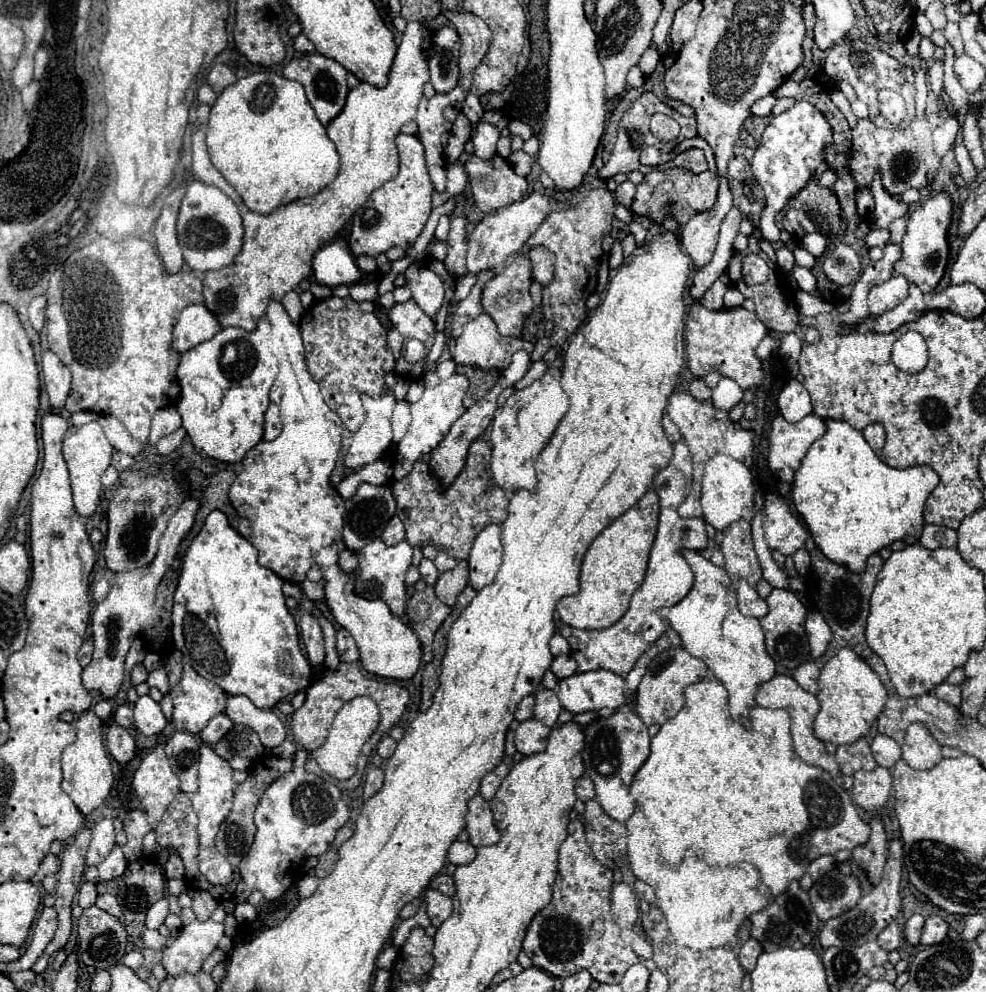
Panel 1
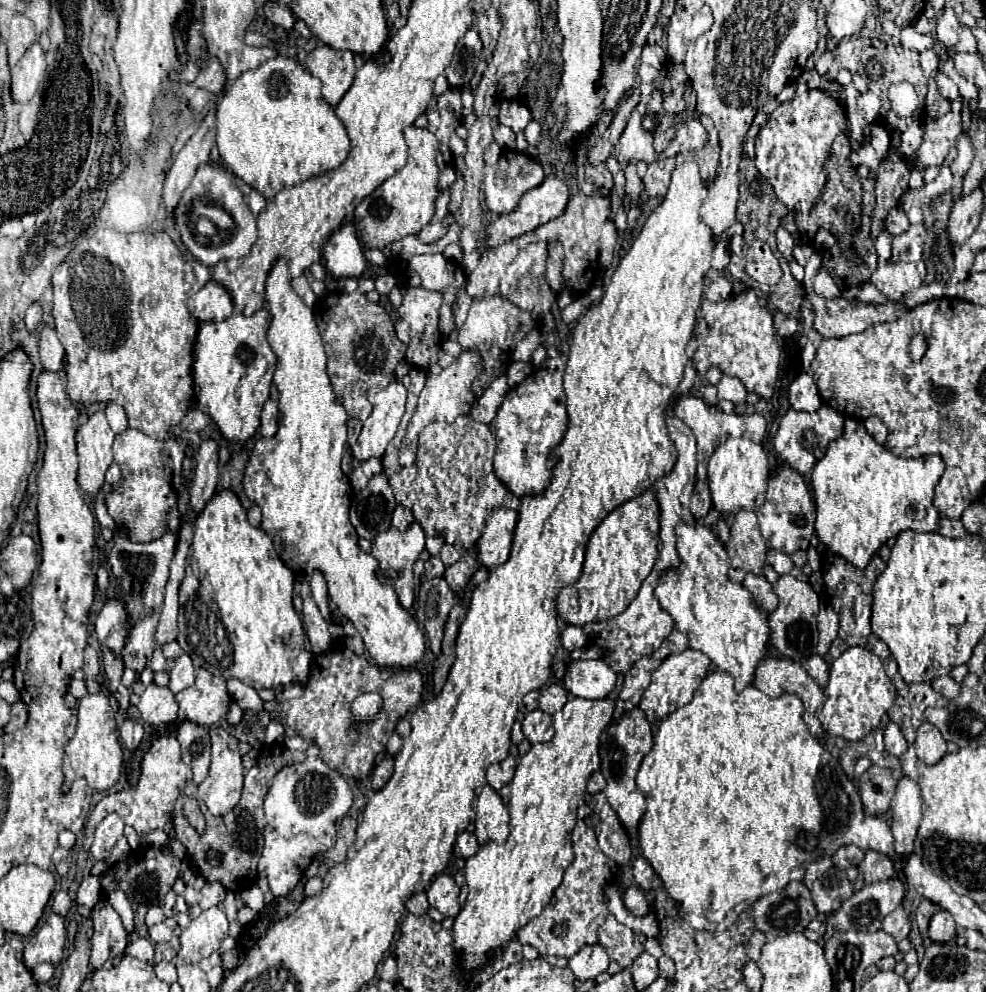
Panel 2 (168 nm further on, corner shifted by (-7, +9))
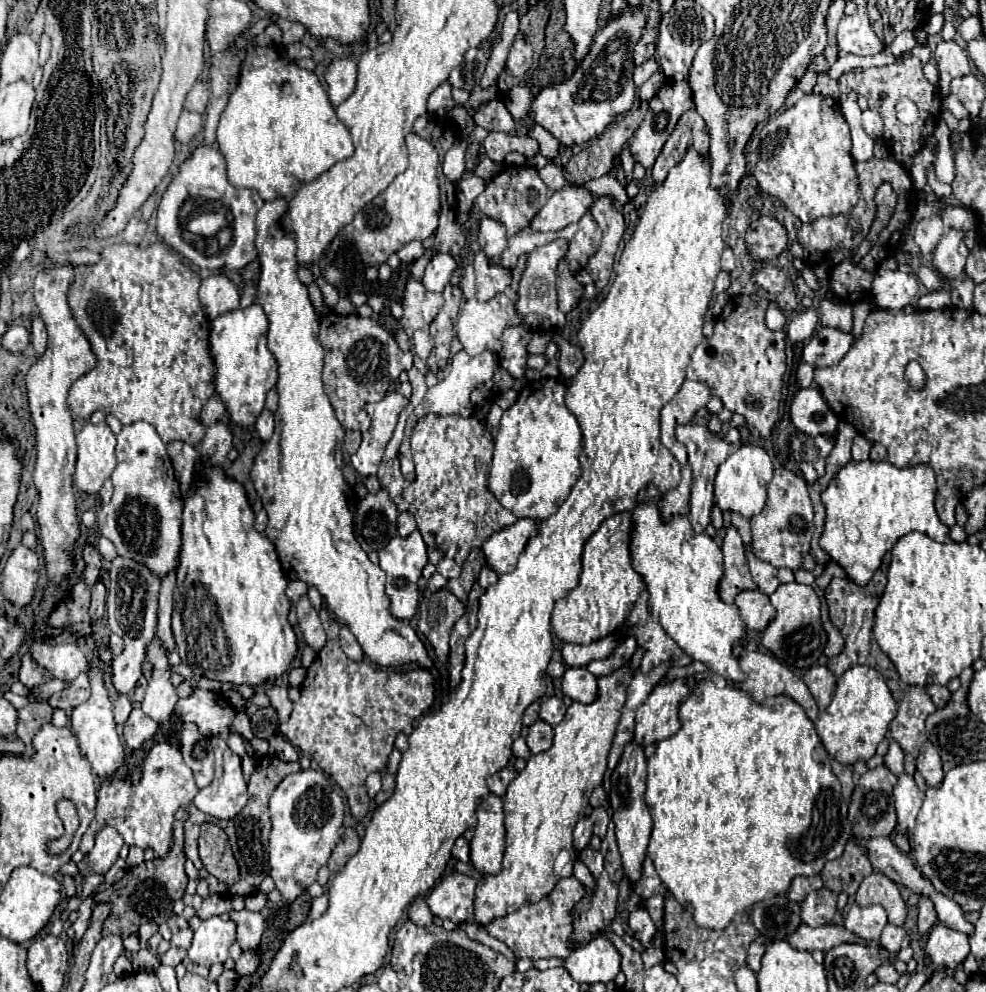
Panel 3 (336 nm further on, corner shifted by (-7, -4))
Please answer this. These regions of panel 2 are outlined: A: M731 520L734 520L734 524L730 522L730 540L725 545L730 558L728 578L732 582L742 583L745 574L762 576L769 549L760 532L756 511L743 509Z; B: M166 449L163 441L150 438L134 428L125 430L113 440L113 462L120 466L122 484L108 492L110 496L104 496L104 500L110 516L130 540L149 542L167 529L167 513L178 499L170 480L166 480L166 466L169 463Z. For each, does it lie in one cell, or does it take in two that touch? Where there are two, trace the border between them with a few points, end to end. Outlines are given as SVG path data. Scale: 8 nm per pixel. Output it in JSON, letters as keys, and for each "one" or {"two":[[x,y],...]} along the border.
{"A":"one","B":"one"}

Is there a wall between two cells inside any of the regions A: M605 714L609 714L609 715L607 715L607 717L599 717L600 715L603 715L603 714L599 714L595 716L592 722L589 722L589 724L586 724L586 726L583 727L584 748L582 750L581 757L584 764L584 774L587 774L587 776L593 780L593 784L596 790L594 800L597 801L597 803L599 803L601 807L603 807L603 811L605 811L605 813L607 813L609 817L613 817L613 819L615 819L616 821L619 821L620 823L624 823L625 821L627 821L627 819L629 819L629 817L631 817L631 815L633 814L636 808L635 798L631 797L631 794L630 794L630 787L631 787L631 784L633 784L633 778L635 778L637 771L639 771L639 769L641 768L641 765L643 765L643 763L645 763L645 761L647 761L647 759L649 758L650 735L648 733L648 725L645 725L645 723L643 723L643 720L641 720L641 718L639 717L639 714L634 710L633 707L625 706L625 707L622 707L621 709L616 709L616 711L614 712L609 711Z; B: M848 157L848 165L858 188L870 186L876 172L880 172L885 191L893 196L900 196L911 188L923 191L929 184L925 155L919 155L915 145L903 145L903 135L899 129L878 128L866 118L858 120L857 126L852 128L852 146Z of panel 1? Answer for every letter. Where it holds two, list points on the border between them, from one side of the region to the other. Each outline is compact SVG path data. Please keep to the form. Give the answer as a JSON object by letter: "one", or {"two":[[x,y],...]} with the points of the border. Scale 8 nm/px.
{"A":"one","B":"one"}

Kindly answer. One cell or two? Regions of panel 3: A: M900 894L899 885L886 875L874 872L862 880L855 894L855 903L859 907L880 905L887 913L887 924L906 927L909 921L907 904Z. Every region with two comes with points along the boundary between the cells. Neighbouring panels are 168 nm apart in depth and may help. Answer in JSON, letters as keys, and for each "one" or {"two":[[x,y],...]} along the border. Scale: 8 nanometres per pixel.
{"A":"one"}

